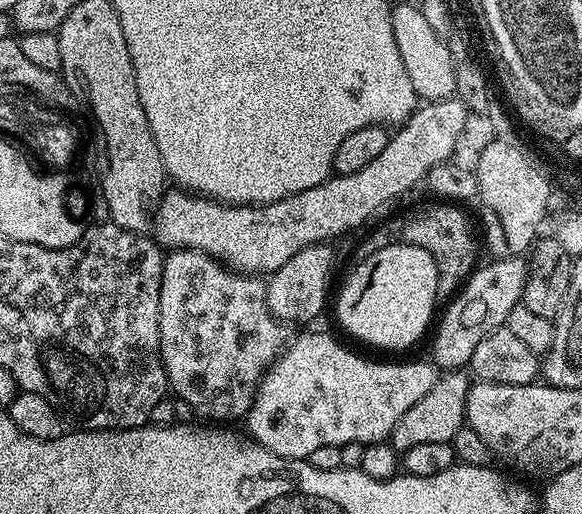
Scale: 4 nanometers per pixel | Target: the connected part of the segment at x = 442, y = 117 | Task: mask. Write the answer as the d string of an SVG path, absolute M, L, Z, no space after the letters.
M455 96L443 98L441 102L421 105L411 118L397 129L400 131L389 137L386 148L382 148L380 155L370 164L366 164L366 168L361 168L353 174L330 176L322 184L306 188L306 192L286 196L265 206L230 206L213 202L203 196L189 196L179 188L169 189L154 207L150 219L151 233L155 241L169 251L201 250L229 270L253 276L271 276L275 270L282 268L282 264L286 264L286 260L290 260L290 256L302 252L302 248L327 243L332 240L328 238L340 238L343 234L358 229L371 214L379 212L380 206L402 197L419 182L421 185L427 179L430 168L449 161L455 155L452 153L468 126L468 118L470 111Z

